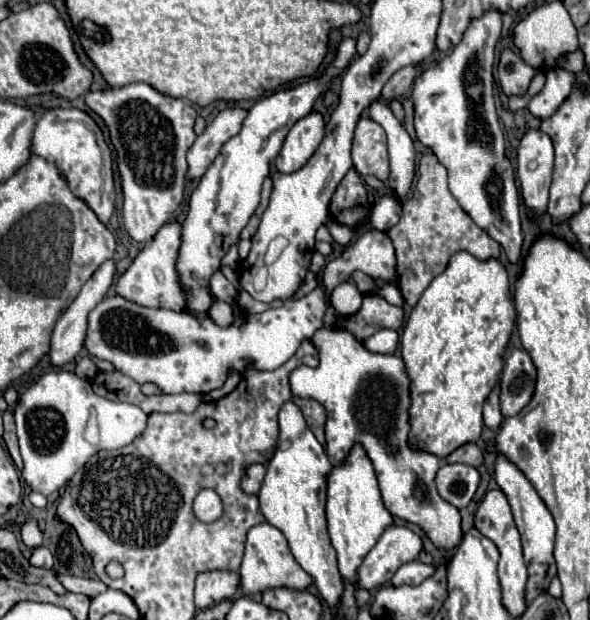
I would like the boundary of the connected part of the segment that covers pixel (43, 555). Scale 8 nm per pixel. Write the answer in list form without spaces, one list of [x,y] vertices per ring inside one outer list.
[[[39,546],[39,548],[33,550],[29,562],[31,562],[33,566],[37,566],[37,568],[51,568],[51,566],[53,566],[53,554],[49,552],[49,548]]]

